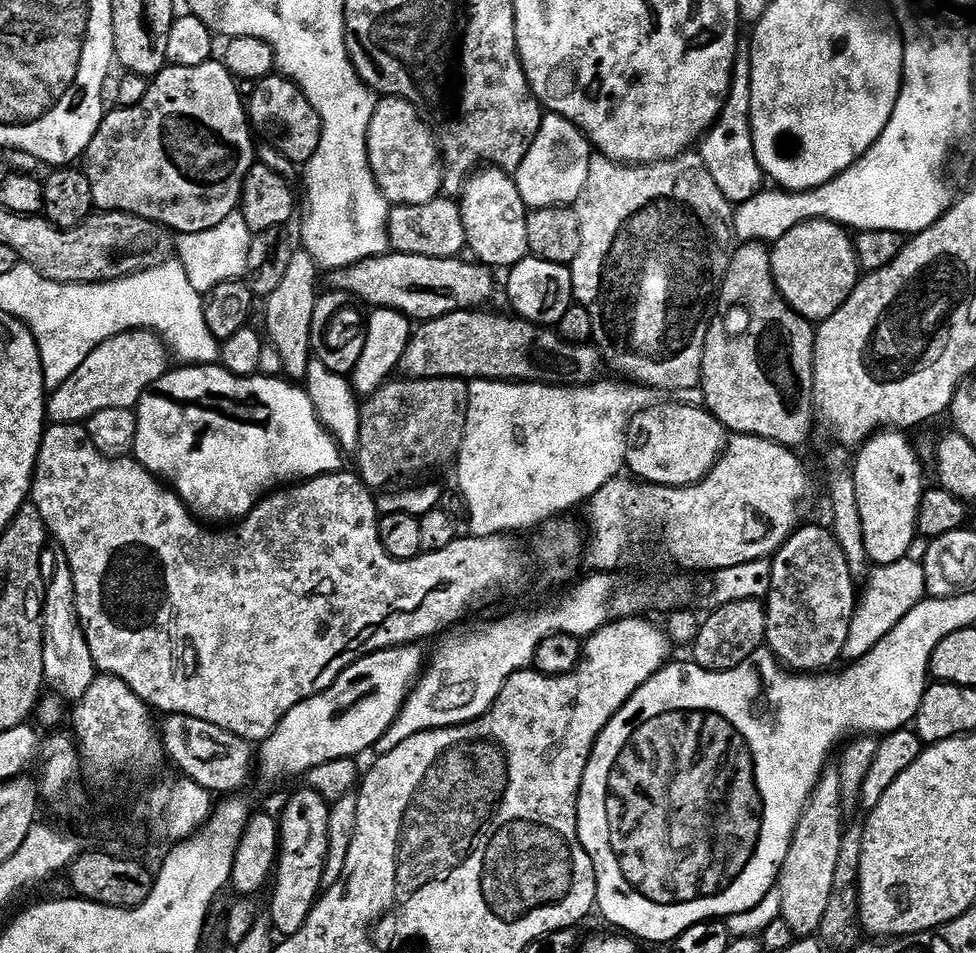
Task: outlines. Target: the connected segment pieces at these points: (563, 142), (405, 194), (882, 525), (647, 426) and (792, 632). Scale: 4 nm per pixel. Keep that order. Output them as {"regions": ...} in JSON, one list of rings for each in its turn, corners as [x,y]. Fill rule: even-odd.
{"regions":[[[[545,115],[536,137],[529,143],[528,152],[514,169],[518,194],[522,194],[524,207],[529,210],[572,206],[583,197],[586,186],[588,159],[594,149],[587,136],[565,116]]],[[[396,96],[383,97],[368,131],[368,161],[380,193],[392,206],[422,206],[441,195],[446,169],[442,149],[419,108]]],[[[884,430],[866,440],[854,456],[854,487],[857,490],[858,513],[861,514],[862,534],[869,561],[883,566],[898,562],[912,551],[912,543],[918,539],[917,524],[920,520],[922,493],[925,491],[924,464],[912,449],[905,433],[900,430]]],[[[679,402],[661,403],[654,408],[647,408],[645,412],[633,420],[628,428],[628,443],[630,451],[626,461],[627,471],[633,477],[649,484],[663,484],[670,488],[690,488],[707,479],[712,468],[720,461],[725,452],[726,429],[719,424],[716,417],[704,408],[691,408]]],[[[820,526],[799,527],[787,543],[773,557],[770,590],[766,597],[767,618],[766,644],[778,656],[787,669],[802,674],[812,674],[831,669],[836,663],[850,634],[850,620],[858,606],[858,592],[854,590],[855,579],[849,572],[847,558],[831,529]],[[824,621],[830,622],[831,630],[822,634],[816,628]]]]}

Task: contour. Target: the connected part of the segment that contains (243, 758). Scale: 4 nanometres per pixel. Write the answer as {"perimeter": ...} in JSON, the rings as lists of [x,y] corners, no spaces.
{"perimeter":[[[189,716],[163,717],[162,739],[164,754],[169,761],[180,767],[181,777],[193,780],[207,792],[213,794],[236,794],[254,772],[254,748],[238,734],[230,734],[230,730],[222,730],[222,726],[214,726],[210,722],[202,722],[202,718]]]}

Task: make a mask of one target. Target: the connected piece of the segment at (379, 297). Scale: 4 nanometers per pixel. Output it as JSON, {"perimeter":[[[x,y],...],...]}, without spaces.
{"perimeter":[[[411,257],[408,265],[380,268],[376,272],[376,304],[408,317],[412,322],[427,322],[439,316],[480,310],[496,292],[493,269],[479,263],[467,264],[464,258]]]}

